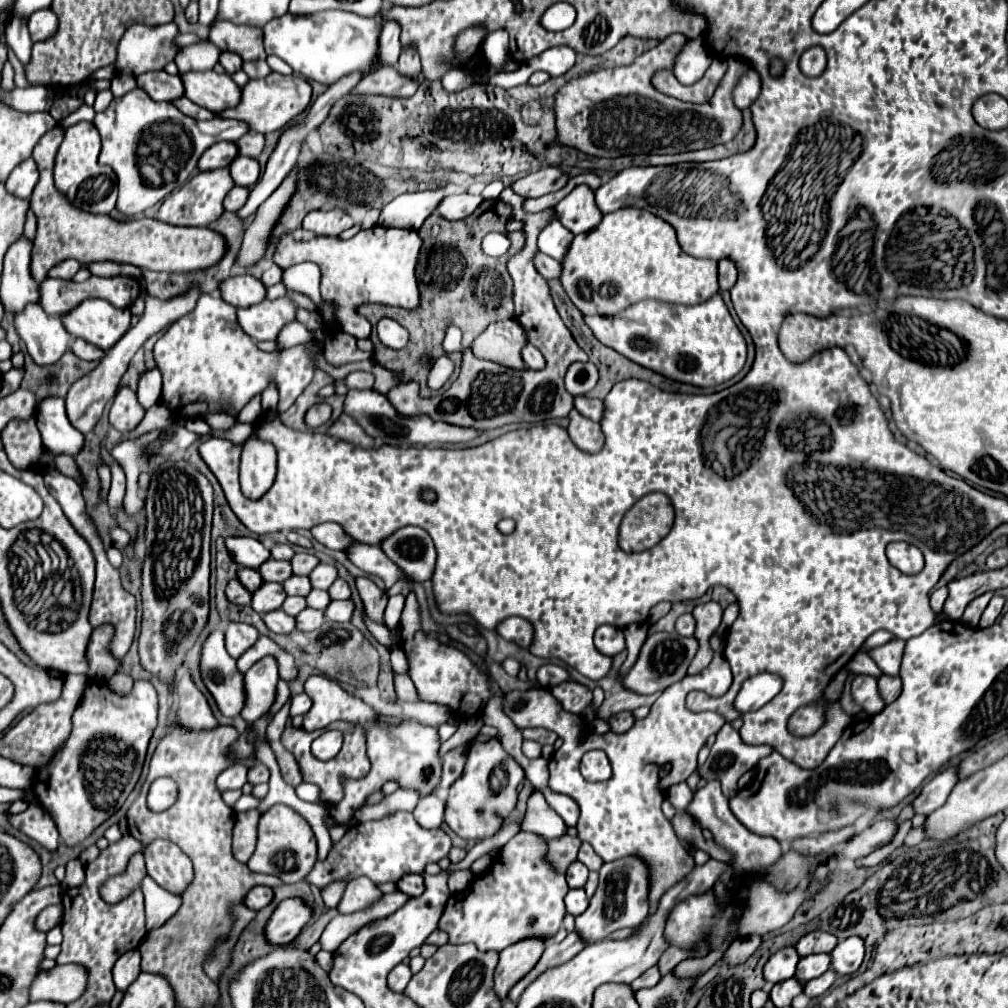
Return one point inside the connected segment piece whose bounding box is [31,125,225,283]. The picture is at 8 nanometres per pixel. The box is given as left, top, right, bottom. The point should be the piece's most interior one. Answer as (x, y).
(63, 232)

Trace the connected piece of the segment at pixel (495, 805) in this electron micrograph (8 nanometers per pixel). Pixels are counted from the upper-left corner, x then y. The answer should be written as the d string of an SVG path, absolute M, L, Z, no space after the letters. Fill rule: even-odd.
M477 735L469 745L467 765L463 775L449 789L445 823L463 839L487 839L495 835L517 805L519 783L523 779L525 779L523 769L503 751L499 739L487 739L483 735ZM497 769L503 769L505 773L501 787L497 787L499 791L491 787L491 773L495 773Z

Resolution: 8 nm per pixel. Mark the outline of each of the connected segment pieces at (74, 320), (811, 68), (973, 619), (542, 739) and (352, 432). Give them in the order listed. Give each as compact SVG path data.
M87 299L77 309L61 317L65 329L87 343L107 351L111 349L129 329L129 309L115 309L103 299Z
M811 47L803 53L803 73L807 77L817 77L825 71L827 67L827 57L825 57L825 51L823 47Z
M989 591L989 593L983 593L983 595L979 595L977 599L973 599L973 601L967 605L961 621L963 621L965 625L969 625L969 627L977 627L977 623L979 623L979 619L981 619L981 613L983 613L983 609L987 607L987 603L989 603L991 597L993 597L993 593Z
M523 729L523 737L525 739L533 739L541 745L553 745L557 741L557 735L553 731L547 731L547 729Z
M341 415L327 431L331 437L337 437L337 439L343 439L343 441L349 441L353 445L359 445L359 447L373 447L373 439L355 423L355 419L351 419L351 415Z

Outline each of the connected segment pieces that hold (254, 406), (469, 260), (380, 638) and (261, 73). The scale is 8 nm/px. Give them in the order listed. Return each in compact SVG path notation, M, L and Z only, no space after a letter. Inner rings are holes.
M261 395L251 399L251 403L247 403L247 407L243 407L243 411L237 415L237 421L253 425L259 421L259 417L261 417Z
M499 199L485 201L479 211L463 221L447 221L441 215L429 215L427 223L423 223L423 227L419 229L419 237L423 239L423 251L419 251L419 267L415 267L415 277L419 277L421 301L415 311L387 305L363 305L363 315L369 315L369 323L373 327L379 319L391 317L409 331L409 343L401 351L385 347L377 339L377 335L371 333L373 361L383 369L397 373L401 383L409 383L415 379L421 385L421 397L435 397L437 393L445 391L427 389L427 373L431 365L421 365L421 359L431 357L435 361L437 357L445 355L445 351L441 349L441 341L447 325L455 323L463 331L461 345L471 347L473 339L483 333L489 323L513 317L513 281L507 273L505 263L511 255L515 255L515 251L523 247L523 233L507 233L505 223L511 215L511 207L507 203L501 203ZM469 229L473 229L473 235L469 235ZM491 231L503 233L511 241L509 251L501 257L487 257L481 251L481 239Z
M363 613L363 621L365 621L365 625L367 625L367 629L369 629L369 633L373 635L373 637L381 644L388 648L392 647L392 632L385 625L380 625L377 621L371 621L365 613Z
M245 61L243 71L249 75L249 79L263 79L271 73L271 69L265 61Z

